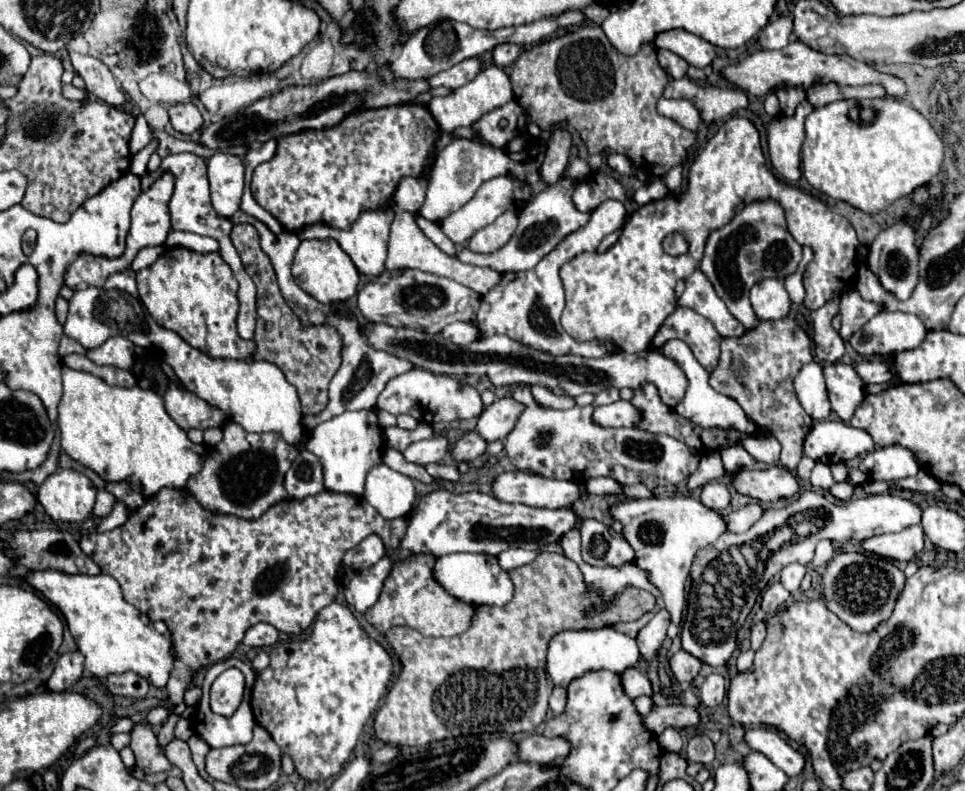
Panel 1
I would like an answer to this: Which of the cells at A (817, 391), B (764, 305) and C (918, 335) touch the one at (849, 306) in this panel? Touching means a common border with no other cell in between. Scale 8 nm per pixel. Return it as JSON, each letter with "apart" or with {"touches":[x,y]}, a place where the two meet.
{"A":"apart","B":"apart","C":{"touches":[863,325]}}

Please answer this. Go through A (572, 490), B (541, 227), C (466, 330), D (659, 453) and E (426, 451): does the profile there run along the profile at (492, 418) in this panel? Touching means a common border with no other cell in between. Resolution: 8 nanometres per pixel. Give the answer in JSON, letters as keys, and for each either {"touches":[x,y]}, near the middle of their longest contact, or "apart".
{"A":"apart","B":"apart","C":"apart","D":{"touches":[520,414]},"E":"apart"}

